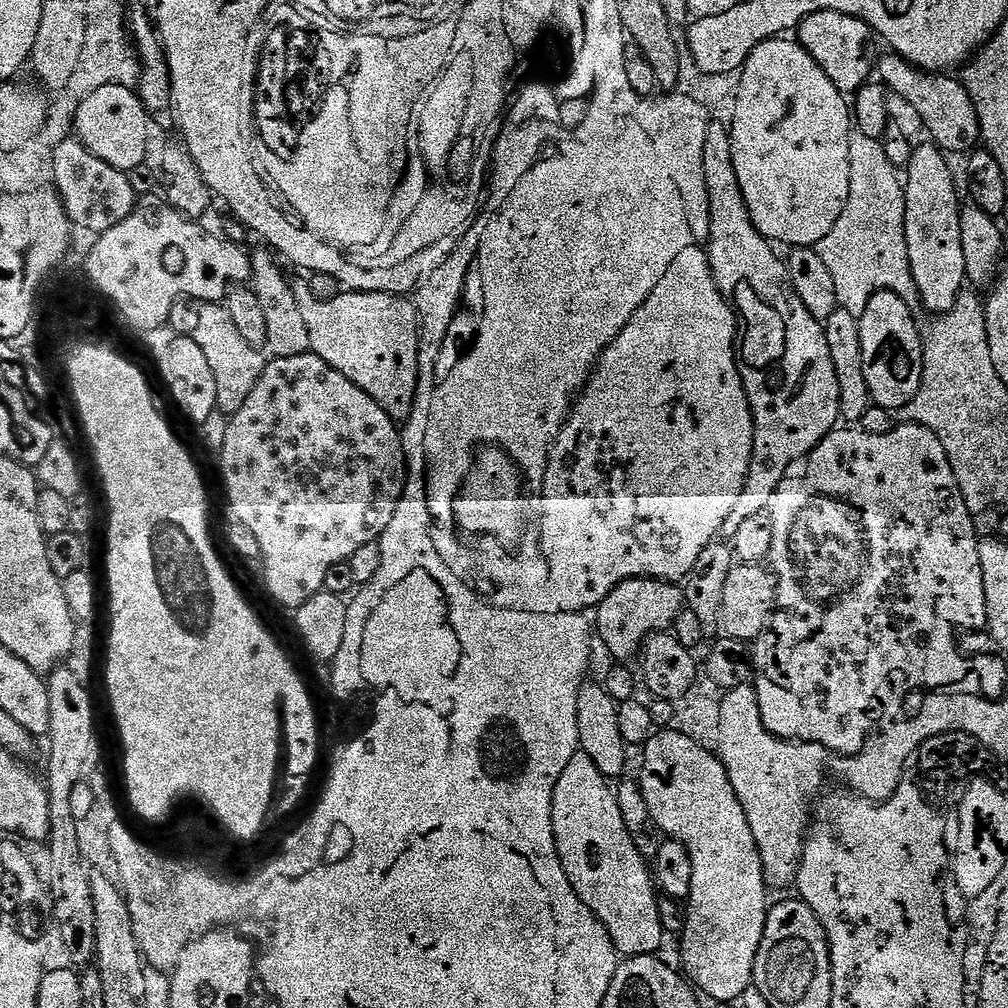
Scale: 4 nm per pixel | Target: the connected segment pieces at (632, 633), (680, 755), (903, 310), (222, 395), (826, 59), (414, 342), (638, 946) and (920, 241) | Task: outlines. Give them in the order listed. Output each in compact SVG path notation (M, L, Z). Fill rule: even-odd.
M651 578L626 580L611 590L595 609L594 628L599 643L601 640L608 647L616 662L628 662L651 636L667 633L685 608L684 590L679 583Z
M660 730L643 745L642 752L644 765L640 768L638 783L642 794L646 794L646 806L650 806L650 814L661 833L688 849L692 863L692 889L686 897L688 917L679 937L683 971L705 997L739 1001L753 987L752 971L770 907L768 888L764 885L764 863L754 842L754 830L750 830L746 810L742 810L734 786L730 786L728 771L713 749L703 748L678 731Z
M875 292L860 317L860 337L862 338L862 366L866 374L866 386L872 395L872 404L877 408L902 410L918 394L924 373L924 336L922 328L912 317L913 305L907 304L901 296L893 292Z
M205 303L199 315L198 330L194 339L202 346L202 354L210 361L210 370L214 373L214 386L218 386L216 406L225 416L231 417L250 398L250 390L264 372L265 357L250 342L242 339L242 334L234 327L230 314L219 303Z
M841 12L810 14L799 26L798 43L826 70L838 90L845 94L859 92L873 79L882 55L882 44L875 30L864 20Z
M307 279L292 280L294 298L298 298L298 310L302 310L302 319L306 321L306 330L310 330L310 349L318 358L322 358L338 374L350 378L391 420L403 422L410 418L416 401L416 391L420 381L420 312L415 303L404 296L391 296L388 292L353 292L344 290L340 296L329 301L320 301L311 293Z
M577 752L574 758L570 758L570 762L566 762L554 786L552 821L558 854L570 878L570 886L574 886L578 898L582 898L582 902L586 902L588 909L600 919L602 926L610 934L617 953L624 958L659 953L660 943L666 939L666 933L658 914L660 896L656 892L656 884L644 865L647 864L645 856L634 846L630 830L626 830L626 818L622 818L622 810L618 810L615 787L584 752Z
M928 144L913 151L906 167L906 246L916 289L920 292L919 303L924 304L926 311L936 312L932 314L947 314L965 287L968 275L960 229L962 201L956 193L949 157L939 147Z

